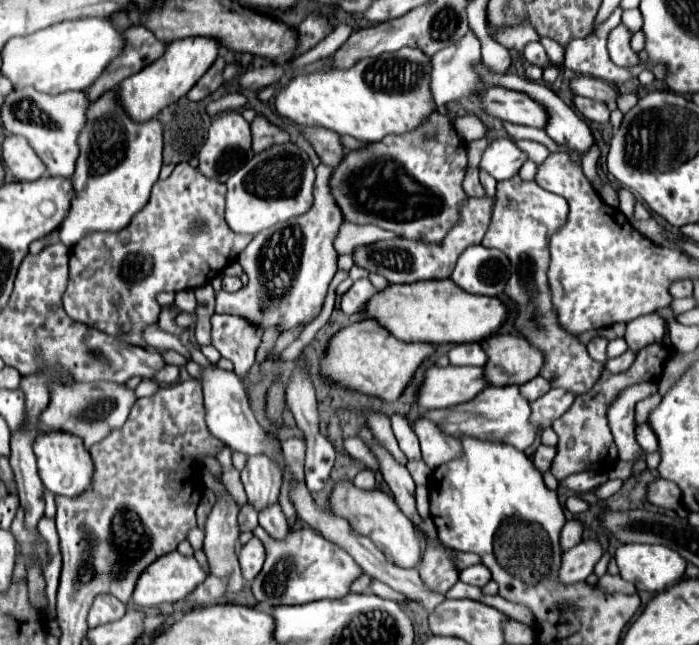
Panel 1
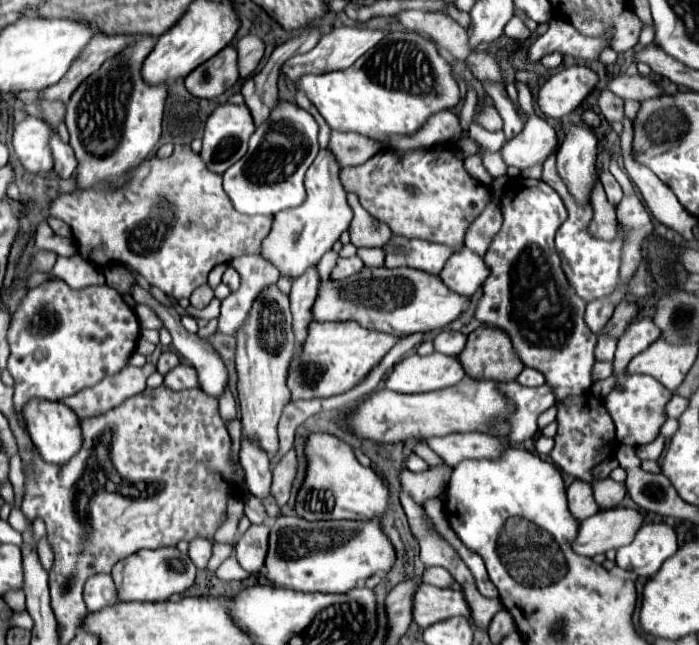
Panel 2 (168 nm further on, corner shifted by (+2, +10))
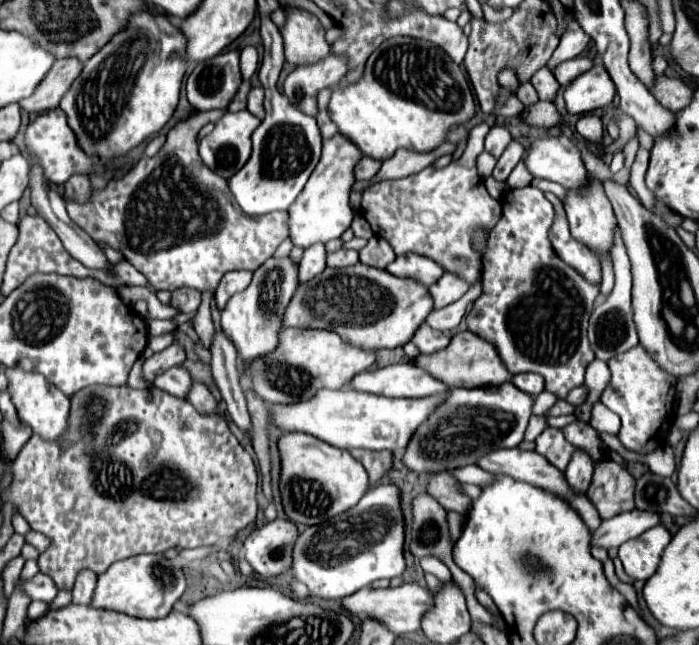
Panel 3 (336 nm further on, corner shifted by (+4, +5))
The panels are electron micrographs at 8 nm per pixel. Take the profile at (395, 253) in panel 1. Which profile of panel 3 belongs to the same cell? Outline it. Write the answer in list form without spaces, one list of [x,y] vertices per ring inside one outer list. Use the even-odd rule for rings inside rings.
[[[414,253],[398,255],[386,269],[396,277],[416,279],[424,287],[430,287],[432,283],[436,283],[444,273],[442,267],[438,267],[432,259],[424,259],[422,255],[414,255]]]

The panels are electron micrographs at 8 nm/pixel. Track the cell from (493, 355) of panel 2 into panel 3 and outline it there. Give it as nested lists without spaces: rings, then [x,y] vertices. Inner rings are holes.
[[[470,331],[456,333],[450,339],[448,347],[430,355],[420,353],[416,359],[412,359],[412,363],[428,371],[434,379],[446,383],[448,387],[486,387],[486,385],[500,385],[512,379],[512,375],[506,371],[506,365],[500,363],[496,347],[492,343],[478,339],[478,335]]]

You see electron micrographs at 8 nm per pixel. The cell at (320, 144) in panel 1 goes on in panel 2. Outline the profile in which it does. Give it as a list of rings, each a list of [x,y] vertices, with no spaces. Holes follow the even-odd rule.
[[[332,130],[328,150],[336,156],[338,164],[344,166],[358,166],[360,162],[366,162],[374,152],[378,152],[382,146],[362,134],[356,132],[338,132]]]

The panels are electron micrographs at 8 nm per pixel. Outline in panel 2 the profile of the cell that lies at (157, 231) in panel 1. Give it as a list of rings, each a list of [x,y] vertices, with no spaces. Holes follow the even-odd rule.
[[[176,146],[174,154],[170,158],[148,158],[148,162],[144,162],[144,166],[140,166],[140,170],[136,170],[136,182],[132,182],[132,186],[124,186],[124,190],[118,190],[116,194],[96,194],[96,190],[88,190],[88,194],[80,194],[80,190],[74,190],[72,194],[62,194],[58,200],[52,202],[50,212],[54,218],[64,220],[70,228],[72,228],[72,236],[74,236],[74,244],[78,248],[78,254],[84,260],[90,260],[90,254],[106,254],[106,262],[116,262],[116,264],[128,264],[132,270],[136,270],[140,276],[144,276],[151,286],[158,287],[168,296],[173,296],[176,300],[189,298],[192,290],[196,286],[200,286],[202,282],[206,282],[210,270],[222,262],[230,262],[236,256],[244,256],[244,254],[258,254],[260,252],[260,242],[268,236],[268,230],[272,226],[272,216],[244,216],[244,214],[236,214],[236,210],[232,210],[232,202],[228,200],[224,188],[222,188],[222,176],[210,172],[202,158],[198,154],[192,152],[190,146]]]

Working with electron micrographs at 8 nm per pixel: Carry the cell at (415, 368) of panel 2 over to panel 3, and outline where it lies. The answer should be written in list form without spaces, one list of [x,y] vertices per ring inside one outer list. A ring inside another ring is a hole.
[[[400,363],[400,365],[388,365],[374,371],[358,373],[350,387],[354,391],[382,395],[382,397],[430,397],[440,395],[448,387],[442,381],[436,381],[426,371],[412,363]]]

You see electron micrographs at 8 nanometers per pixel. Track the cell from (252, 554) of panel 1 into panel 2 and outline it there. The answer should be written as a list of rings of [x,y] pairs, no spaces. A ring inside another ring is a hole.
[[[260,524],[260,526],[250,526],[238,540],[236,544],[236,556],[240,566],[250,572],[256,574],[260,572],[262,564],[264,564],[264,554],[268,550],[268,526]]]

